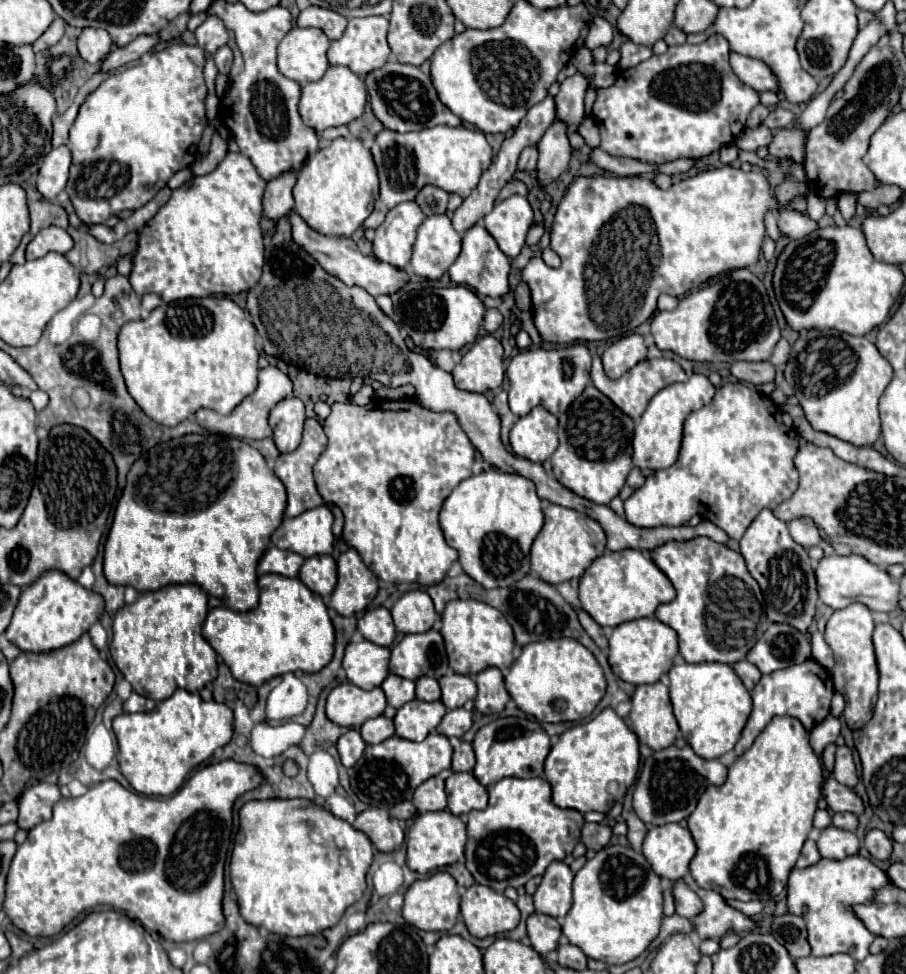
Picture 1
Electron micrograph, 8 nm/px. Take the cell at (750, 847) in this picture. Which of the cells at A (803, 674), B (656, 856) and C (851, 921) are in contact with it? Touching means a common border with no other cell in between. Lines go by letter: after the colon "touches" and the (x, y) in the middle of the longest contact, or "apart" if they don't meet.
A: touches (767, 724)
B: touches (695, 851)
C: touches (788, 878)

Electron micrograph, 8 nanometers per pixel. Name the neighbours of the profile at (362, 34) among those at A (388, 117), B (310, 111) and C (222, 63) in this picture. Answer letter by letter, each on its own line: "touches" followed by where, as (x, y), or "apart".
A: touches (376, 68)
B: touches (349, 70)
C: apart

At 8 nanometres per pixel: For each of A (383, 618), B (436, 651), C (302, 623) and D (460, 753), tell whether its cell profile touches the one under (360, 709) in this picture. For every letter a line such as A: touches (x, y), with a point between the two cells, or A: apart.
A: apart
B: apart
C: apart
D: apart

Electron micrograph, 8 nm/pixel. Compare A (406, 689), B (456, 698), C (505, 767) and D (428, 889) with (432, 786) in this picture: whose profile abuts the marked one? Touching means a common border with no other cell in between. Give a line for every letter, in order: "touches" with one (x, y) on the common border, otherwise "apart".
A: apart
B: apart
C: apart
D: apart

